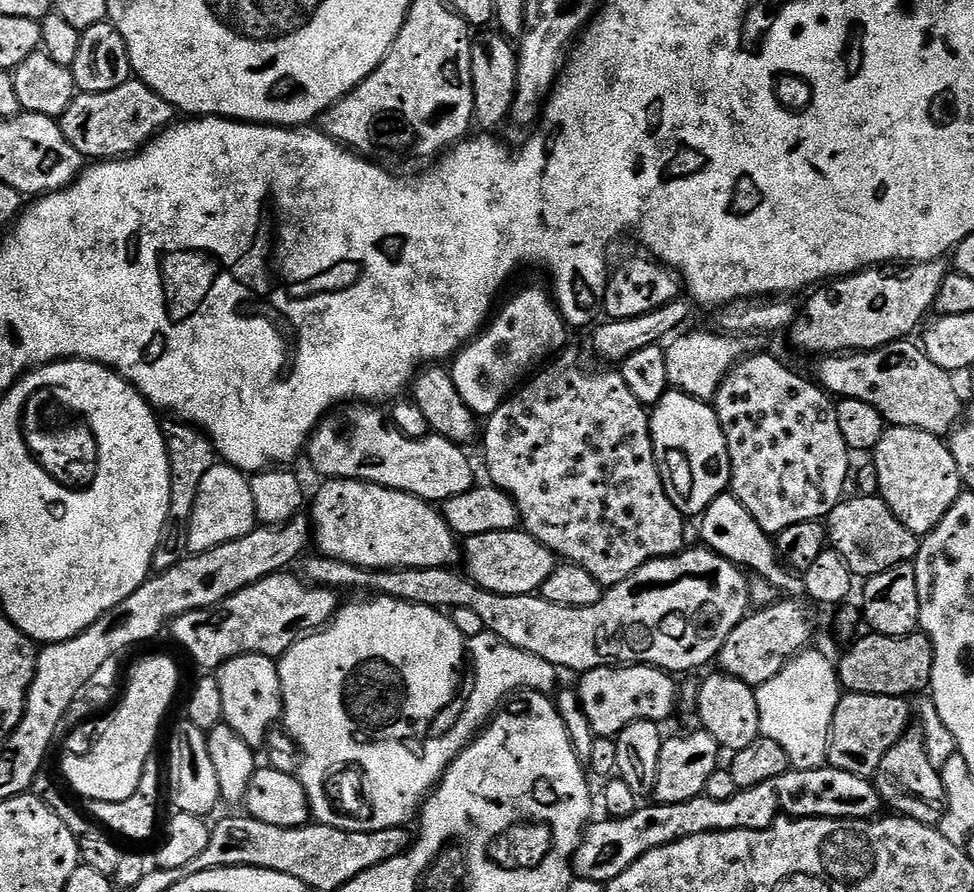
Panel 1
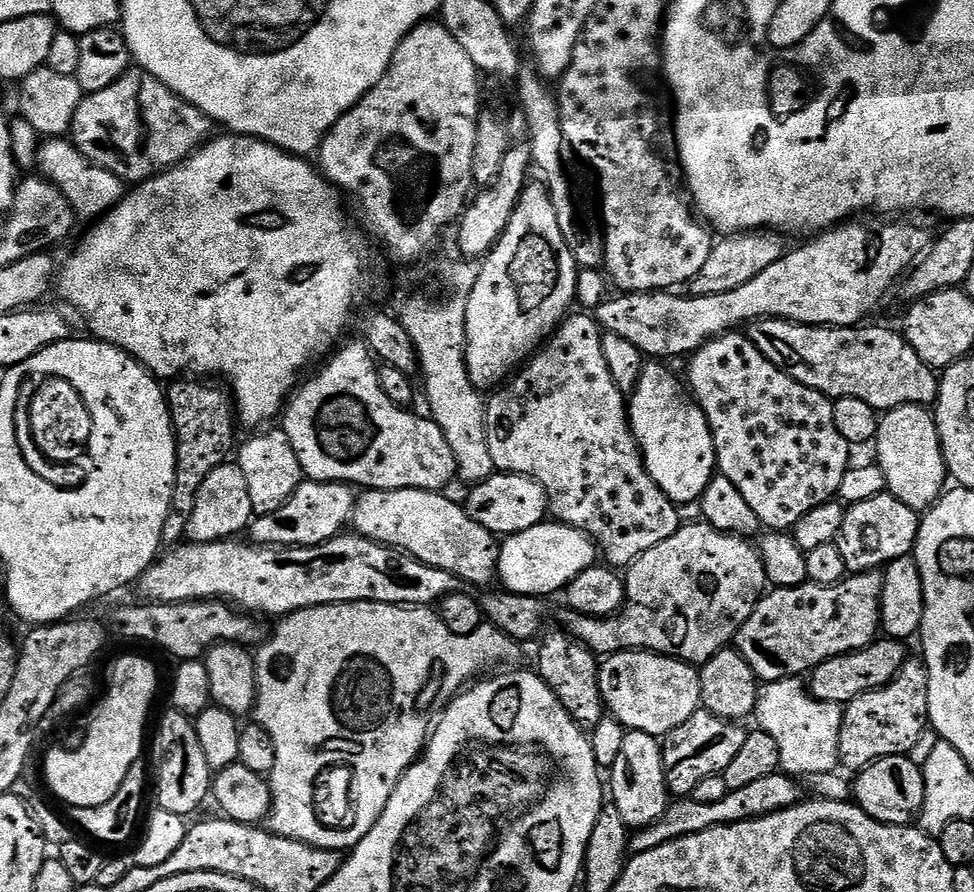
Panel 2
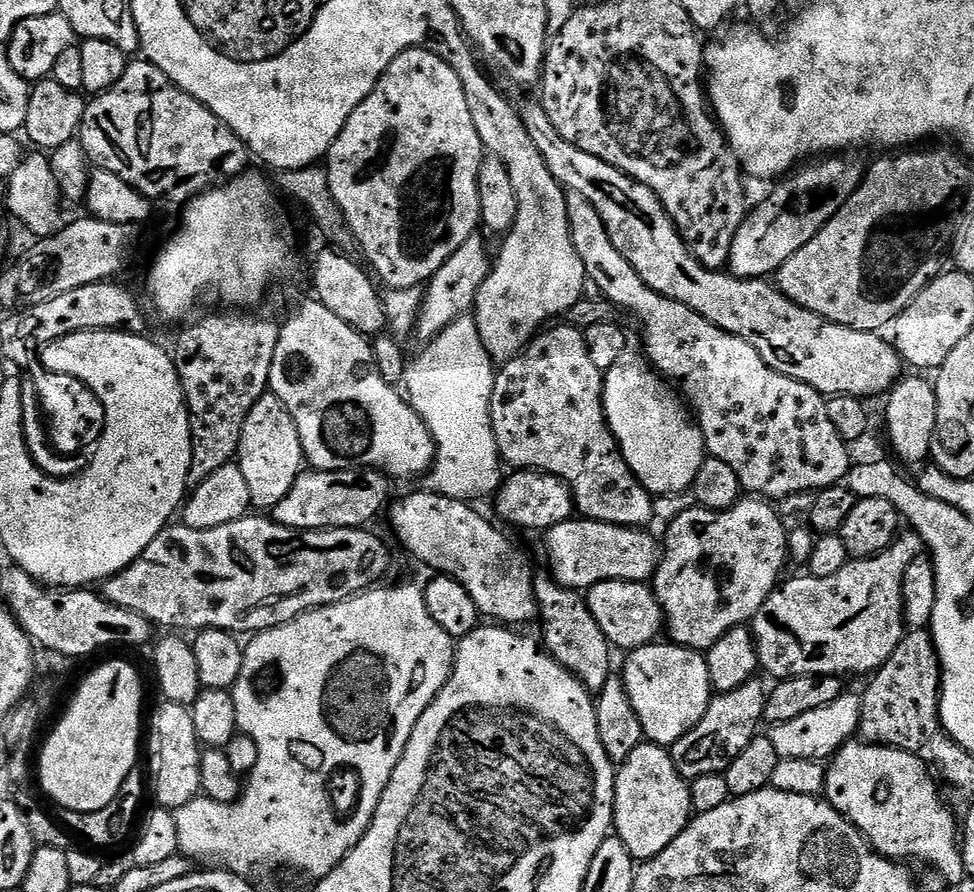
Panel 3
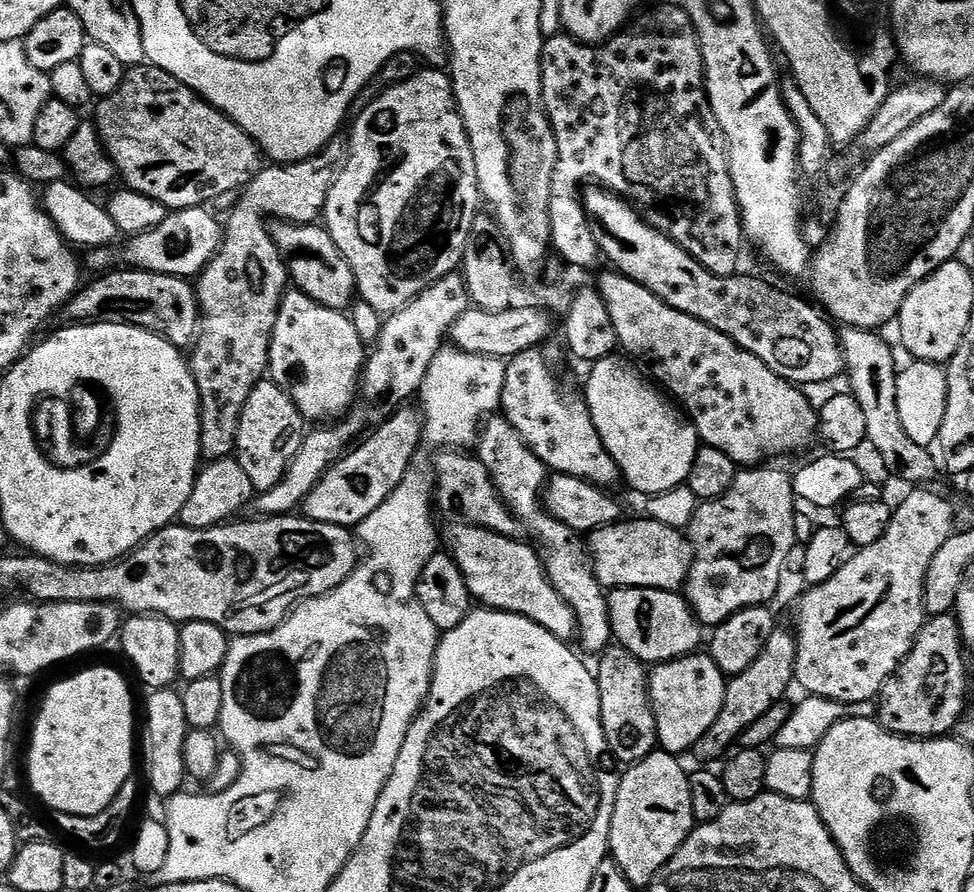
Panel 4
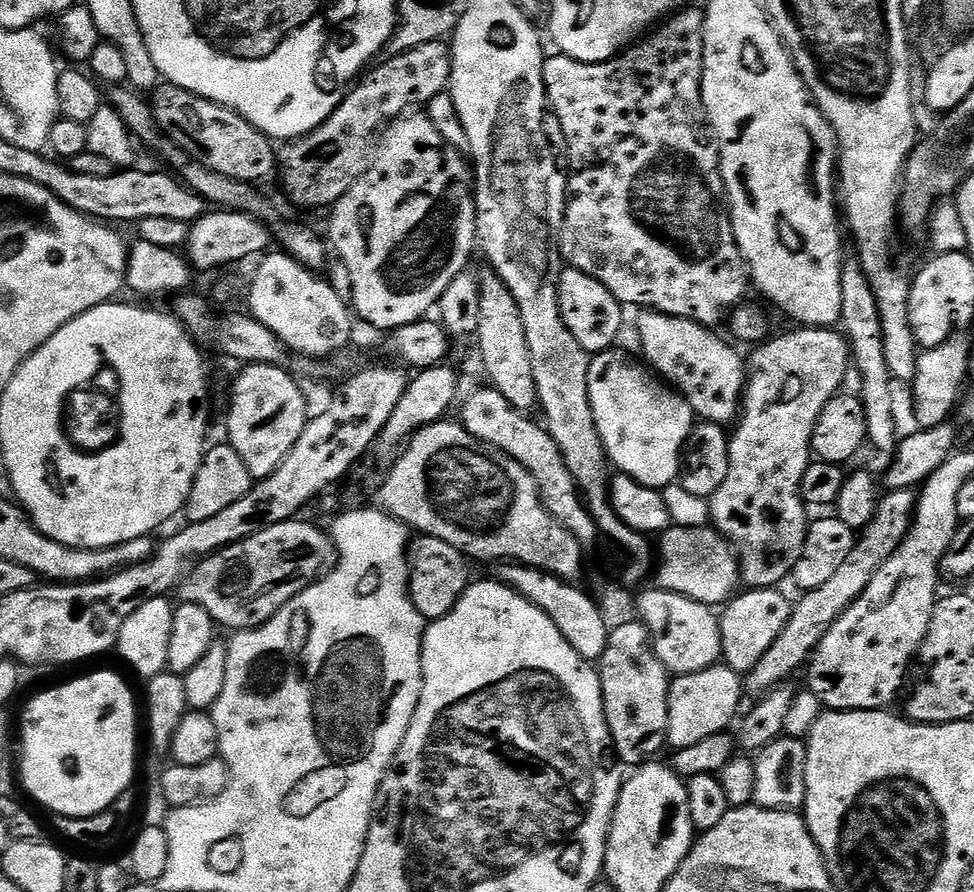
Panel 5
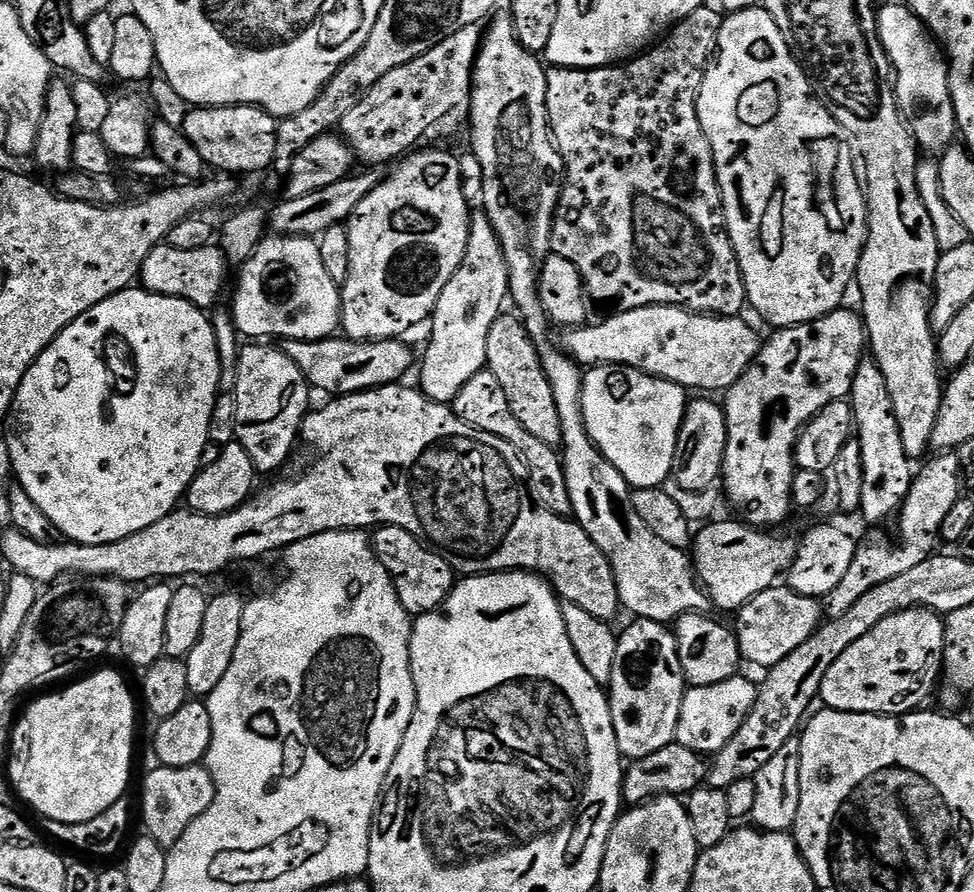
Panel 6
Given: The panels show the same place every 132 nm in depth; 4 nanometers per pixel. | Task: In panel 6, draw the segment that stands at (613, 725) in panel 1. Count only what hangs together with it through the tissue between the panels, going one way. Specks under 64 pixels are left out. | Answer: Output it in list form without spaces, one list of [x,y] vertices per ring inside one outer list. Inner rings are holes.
[[[744,674],[731,676],[726,682],[714,686],[689,687],[682,698],[682,710],[678,714],[678,730],[675,743],[701,754],[715,754],[738,734],[742,722],[750,714],[756,701],[757,685],[751,684]]]

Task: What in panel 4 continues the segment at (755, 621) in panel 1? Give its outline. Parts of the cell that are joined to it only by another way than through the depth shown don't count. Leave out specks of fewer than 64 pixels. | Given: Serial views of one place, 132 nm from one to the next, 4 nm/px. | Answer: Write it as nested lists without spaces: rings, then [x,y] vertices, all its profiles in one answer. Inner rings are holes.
[[[912,490],[908,497],[899,505],[895,505],[892,521],[886,530],[886,534],[882,534],[882,538],[878,538],[878,542],[874,542],[874,546],[866,546],[865,548],[853,551],[848,557],[848,561],[842,566],[842,570],[838,570],[838,574],[834,574],[834,578],[830,578],[821,584],[813,584],[807,589],[808,593],[800,600],[800,609],[796,612],[796,625],[794,631],[796,634],[796,679],[797,685],[801,684],[805,689],[805,693],[813,696],[821,696],[822,698],[830,698],[837,700],[839,704],[868,704],[875,701],[879,697],[882,686],[895,674],[896,668],[910,654],[913,644],[916,642],[916,636],[922,630],[926,613],[924,611],[924,583],[926,582],[926,570],[930,570],[930,562],[934,562],[934,554],[938,554],[938,550],[949,540],[954,534],[952,528],[952,504],[944,496],[939,496],[936,492],[928,492],[932,490]]]

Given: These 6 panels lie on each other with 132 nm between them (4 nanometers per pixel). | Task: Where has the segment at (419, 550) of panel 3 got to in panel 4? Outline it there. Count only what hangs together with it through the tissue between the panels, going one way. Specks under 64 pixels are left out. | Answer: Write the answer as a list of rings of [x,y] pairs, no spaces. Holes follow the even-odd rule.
[[[456,522],[448,532],[450,555],[456,559],[458,570],[466,578],[473,601],[498,612],[509,612],[538,622],[554,638],[565,642],[577,639],[575,612],[551,585],[544,570],[539,551],[523,539],[503,536],[473,524]]]

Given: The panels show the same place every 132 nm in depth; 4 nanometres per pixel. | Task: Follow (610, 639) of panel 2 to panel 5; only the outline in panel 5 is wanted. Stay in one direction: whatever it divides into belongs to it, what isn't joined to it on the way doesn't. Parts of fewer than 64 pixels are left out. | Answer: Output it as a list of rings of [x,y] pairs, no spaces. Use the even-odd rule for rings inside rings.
[[[800,326],[795,329],[797,332],[788,332],[785,336],[776,336],[765,339],[759,346],[751,349],[752,357],[749,355],[746,360],[746,383],[744,385],[744,395],[742,397],[742,407],[739,417],[731,429],[728,449],[730,450],[730,470],[726,474],[726,479],[722,481],[722,486],[710,498],[710,520],[715,531],[719,532],[729,544],[732,545],[740,562],[740,575],[743,583],[748,588],[776,588],[785,579],[789,579],[792,567],[796,565],[796,559],[800,557],[800,547],[804,545],[804,539],[808,533],[810,516],[804,513],[806,501],[802,495],[804,487],[804,475],[808,469],[810,461],[813,459],[812,451],[812,431],[830,398],[834,398],[845,387],[844,375],[850,372],[850,349],[848,341],[844,339],[839,331],[832,328],[810,328]]]

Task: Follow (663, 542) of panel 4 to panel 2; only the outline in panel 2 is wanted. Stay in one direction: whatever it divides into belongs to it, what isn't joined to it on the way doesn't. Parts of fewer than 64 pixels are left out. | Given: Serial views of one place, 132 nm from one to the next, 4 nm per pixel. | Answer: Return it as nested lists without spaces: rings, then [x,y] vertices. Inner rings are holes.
[[[545,522],[530,526],[530,530],[503,537],[496,574],[499,583],[504,583],[501,585],[507,591],[545,598],[544,596],[552,596],[555,592],[563,593],[570,581],[578,578],[582,570],[593,567],[597,560],[596,544],[585,532],[571,528],[568,524]]]

